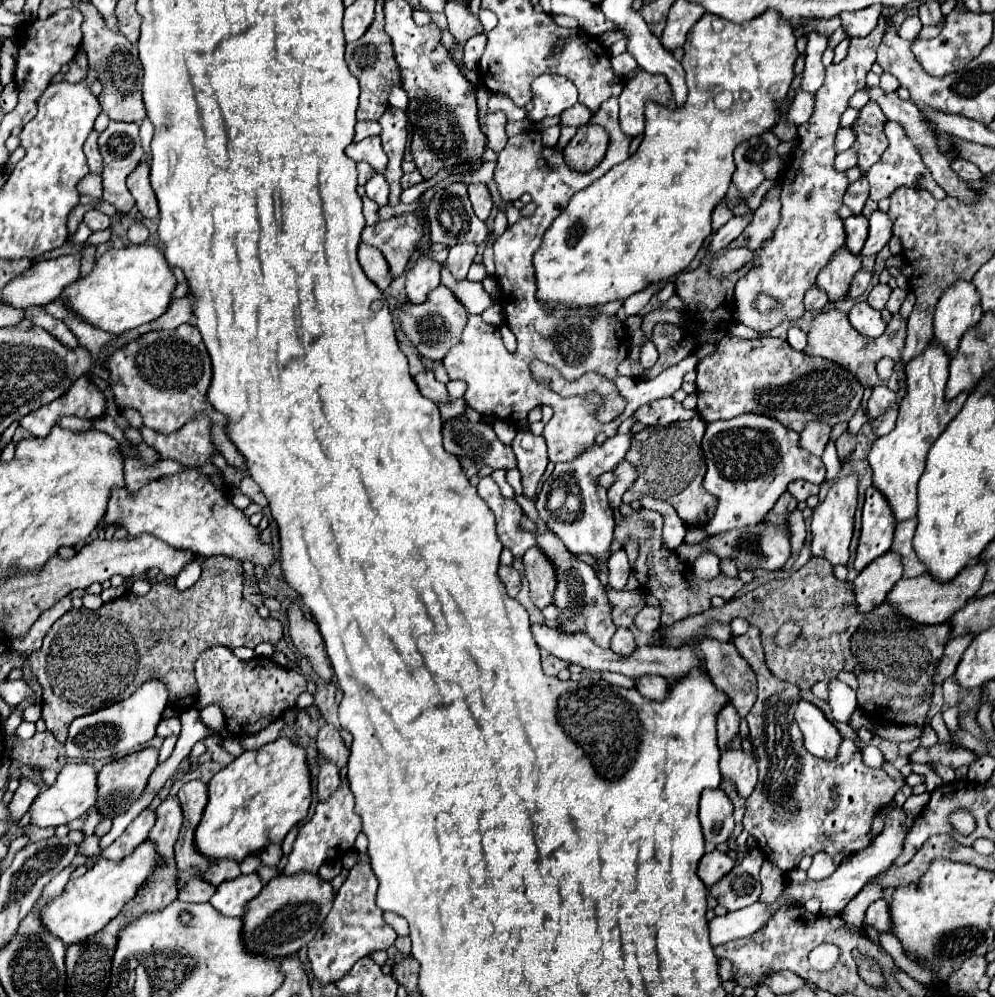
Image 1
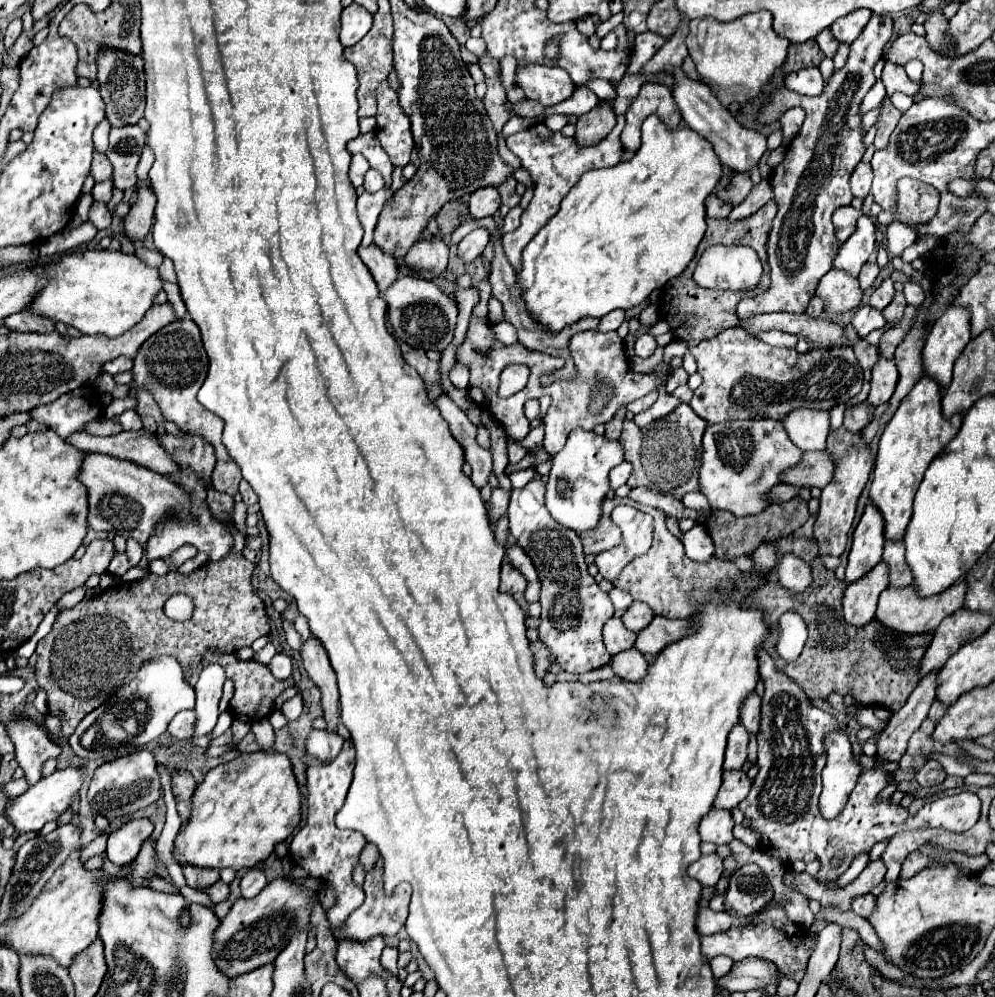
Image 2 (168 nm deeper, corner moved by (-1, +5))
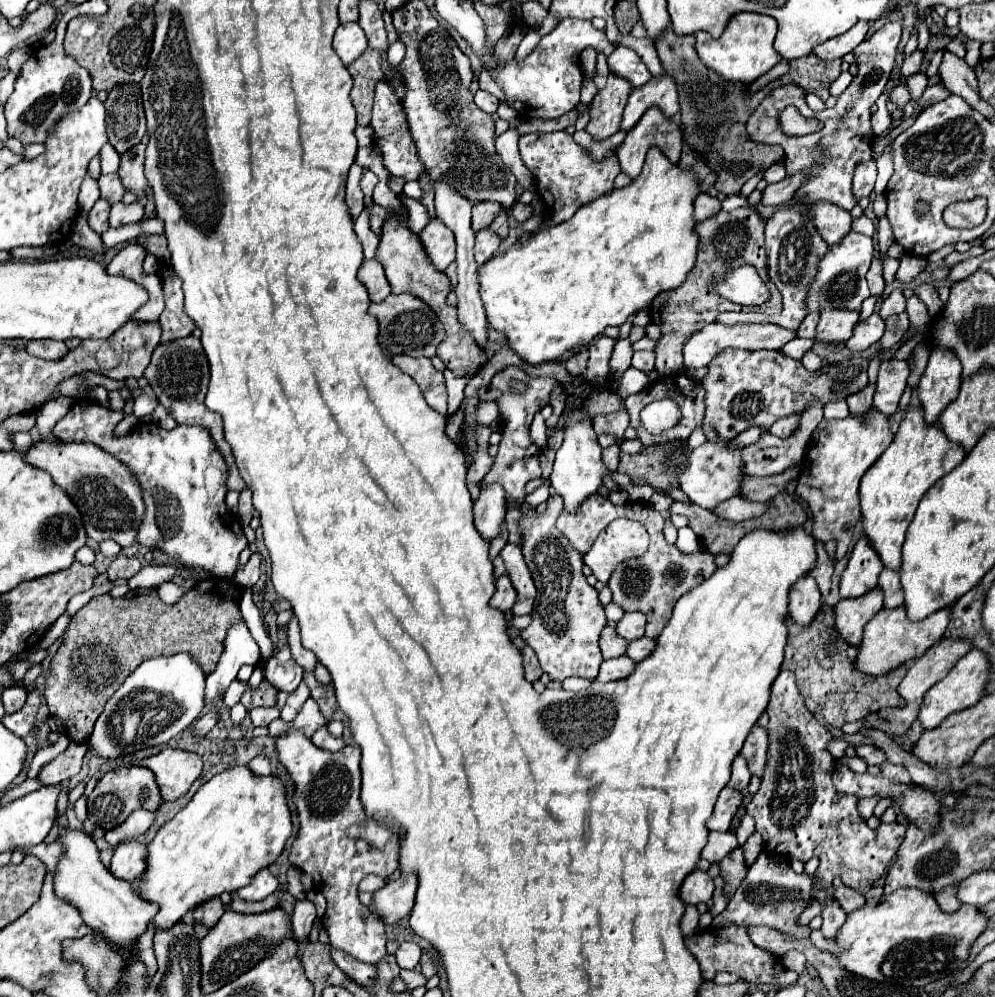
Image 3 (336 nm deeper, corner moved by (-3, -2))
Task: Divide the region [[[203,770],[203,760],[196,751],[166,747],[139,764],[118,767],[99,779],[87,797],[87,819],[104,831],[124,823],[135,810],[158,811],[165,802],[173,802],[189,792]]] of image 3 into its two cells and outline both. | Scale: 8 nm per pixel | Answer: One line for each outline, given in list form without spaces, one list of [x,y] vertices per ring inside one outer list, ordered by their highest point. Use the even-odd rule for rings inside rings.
[[[166,747],[138,764],[152,771],[162,801],[173,802],[189,792],[203,770],[203,760],[196,751]]]
[[[137,764],[118,767],[106,772],[96,784],[92,794],[87,797],[87,819],[104,831],[113,830],[124,823],[135,810],[158,811],[163,804],[154,773]]]

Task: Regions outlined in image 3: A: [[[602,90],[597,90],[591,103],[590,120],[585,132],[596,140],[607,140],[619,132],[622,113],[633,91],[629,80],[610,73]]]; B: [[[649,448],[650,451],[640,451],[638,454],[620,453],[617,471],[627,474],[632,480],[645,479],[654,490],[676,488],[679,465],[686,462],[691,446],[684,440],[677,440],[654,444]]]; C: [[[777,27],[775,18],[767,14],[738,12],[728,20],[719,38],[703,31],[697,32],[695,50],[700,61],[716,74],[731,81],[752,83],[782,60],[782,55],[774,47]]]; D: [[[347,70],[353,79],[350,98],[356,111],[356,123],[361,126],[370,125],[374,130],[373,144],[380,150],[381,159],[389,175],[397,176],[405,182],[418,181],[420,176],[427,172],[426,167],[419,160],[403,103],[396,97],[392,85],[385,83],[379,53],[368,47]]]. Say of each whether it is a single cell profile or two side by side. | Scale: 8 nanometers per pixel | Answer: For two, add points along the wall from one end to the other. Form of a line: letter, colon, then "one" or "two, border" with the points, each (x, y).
A: one
B: one
C: one
D: two, border (384, 81), (381, 80), (374, 86), (369, 119), (370, 124)

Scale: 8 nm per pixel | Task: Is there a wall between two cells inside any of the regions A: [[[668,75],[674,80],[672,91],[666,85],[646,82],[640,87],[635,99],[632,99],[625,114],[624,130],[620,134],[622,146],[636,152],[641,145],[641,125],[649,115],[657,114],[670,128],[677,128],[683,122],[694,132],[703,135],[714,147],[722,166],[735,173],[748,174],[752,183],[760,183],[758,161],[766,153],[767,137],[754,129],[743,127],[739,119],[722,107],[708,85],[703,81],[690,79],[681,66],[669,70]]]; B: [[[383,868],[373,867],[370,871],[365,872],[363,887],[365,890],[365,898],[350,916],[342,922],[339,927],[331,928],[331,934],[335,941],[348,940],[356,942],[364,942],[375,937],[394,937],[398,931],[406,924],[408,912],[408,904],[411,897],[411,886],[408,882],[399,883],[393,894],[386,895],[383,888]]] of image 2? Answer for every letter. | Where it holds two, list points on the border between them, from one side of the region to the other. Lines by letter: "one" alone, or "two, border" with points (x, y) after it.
A: two, border (671, 91), (671, 97), (677, 106), (682, 121)
B: one

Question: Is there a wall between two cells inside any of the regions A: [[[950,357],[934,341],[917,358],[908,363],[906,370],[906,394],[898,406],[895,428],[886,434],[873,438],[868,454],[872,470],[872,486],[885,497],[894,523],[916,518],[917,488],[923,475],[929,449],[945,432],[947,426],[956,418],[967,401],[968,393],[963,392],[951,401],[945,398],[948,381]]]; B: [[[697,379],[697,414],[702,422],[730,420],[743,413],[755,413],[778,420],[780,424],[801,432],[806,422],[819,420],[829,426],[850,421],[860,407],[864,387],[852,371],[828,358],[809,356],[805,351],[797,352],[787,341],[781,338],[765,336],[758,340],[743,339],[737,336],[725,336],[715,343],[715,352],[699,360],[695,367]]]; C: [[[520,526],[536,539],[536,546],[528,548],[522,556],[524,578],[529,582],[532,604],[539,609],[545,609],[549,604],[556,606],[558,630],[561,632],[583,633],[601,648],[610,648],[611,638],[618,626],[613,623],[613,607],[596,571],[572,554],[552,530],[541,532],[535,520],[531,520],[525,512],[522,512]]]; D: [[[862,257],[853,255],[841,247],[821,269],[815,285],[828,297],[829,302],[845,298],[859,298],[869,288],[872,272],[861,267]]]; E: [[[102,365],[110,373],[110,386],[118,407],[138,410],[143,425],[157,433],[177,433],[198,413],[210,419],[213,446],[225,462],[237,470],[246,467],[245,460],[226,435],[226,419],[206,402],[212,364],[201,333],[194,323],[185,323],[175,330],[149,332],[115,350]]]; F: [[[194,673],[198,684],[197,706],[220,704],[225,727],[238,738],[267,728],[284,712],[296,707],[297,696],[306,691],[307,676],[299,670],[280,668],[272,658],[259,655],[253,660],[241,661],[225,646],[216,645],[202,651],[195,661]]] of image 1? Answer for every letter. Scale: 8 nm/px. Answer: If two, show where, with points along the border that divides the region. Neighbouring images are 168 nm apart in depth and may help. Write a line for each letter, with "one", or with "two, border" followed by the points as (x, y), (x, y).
A: one
B: one
C: two, border (536, 544), (536, 548), (553, 567), (556, 583), (551, 603)
D: two, border (861, 267), (852, 278), (847, 292), (848, 297)
E: one
F: one

